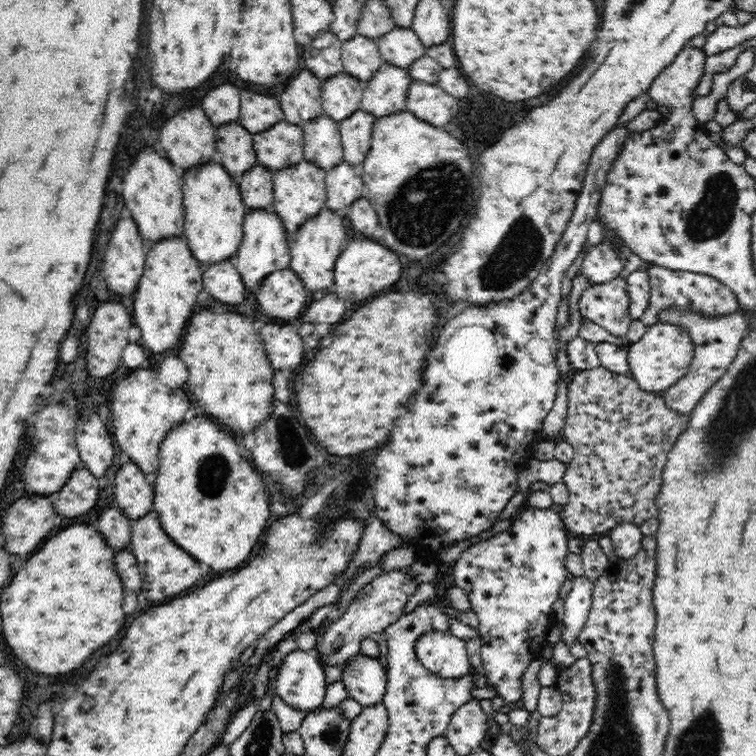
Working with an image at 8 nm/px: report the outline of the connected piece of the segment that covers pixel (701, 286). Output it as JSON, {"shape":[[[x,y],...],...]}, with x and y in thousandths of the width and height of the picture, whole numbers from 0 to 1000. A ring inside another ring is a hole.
{"shape":[[[866,351],[860,354],[860,377],[860,399],[857,399],[854,413],[847,421],[849,429],[853,429],[857,434],[873,429],[885,429],[881,422],[877,426],[873,422],[873,413],[884,413],[884,410],[919,413],[919,415],[934,421],[966,418],[966,415],[978,410],[971,388],[935,362],[902,360],[901,357],[889,357]]]}

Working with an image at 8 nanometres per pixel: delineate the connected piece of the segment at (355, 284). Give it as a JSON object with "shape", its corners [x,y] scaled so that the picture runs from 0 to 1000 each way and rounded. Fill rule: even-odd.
{"shape":[[[463,317],[447,337],[442,353],[443,386],[458,397],[484,397],[500,386],[516,384],[532,368],[532,349],[526,336],[499,317]]]}

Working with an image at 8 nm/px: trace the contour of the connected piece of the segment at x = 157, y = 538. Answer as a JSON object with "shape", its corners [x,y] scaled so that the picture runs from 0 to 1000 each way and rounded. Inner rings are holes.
{"shape":[[[204,672],[185,685],[173,688],[172,725],[183,739],[183,750],[188,758],[189,772],[185,788],[193,800],[209,799],[220,791],[226,792],[228,788],[233,791],[233,788],[247,786],[257,780],[262,767],[267,767],[267,762],[270,762],[267,746],[225,712],[212,692],[212,681]]]}

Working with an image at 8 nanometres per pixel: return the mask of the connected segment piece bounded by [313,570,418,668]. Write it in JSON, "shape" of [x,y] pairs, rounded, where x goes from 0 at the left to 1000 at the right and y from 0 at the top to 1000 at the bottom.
{"shape":[[[536,754],[511,757],[492,766],[467,792],[450,817],[433,824],[423,835],[421,856],[414,862],[429,882],[451,882],[471,866],[478,866],[478,849],[499,836],[507,836],[530,813],[534,799],[553,778],[545,772]]]}

